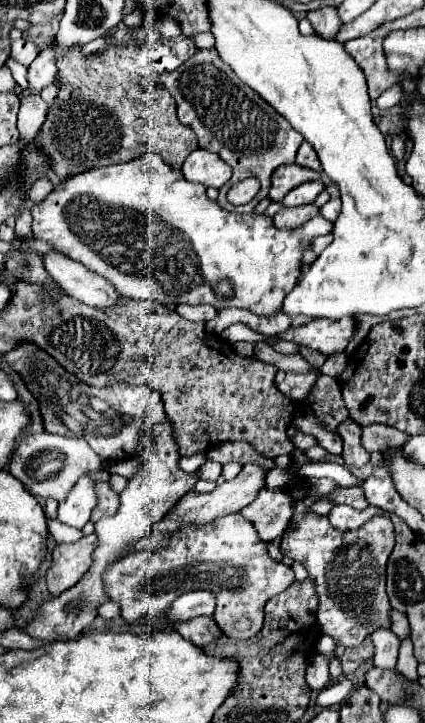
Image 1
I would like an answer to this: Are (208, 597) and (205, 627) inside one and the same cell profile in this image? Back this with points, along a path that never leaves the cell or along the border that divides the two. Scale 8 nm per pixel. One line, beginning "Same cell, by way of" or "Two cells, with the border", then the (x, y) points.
Two cells, with the border (174, 627), (174, 625), (177, 622), (191, 620), (191, 618), (198, 618), (199, 616), (213, 617)

